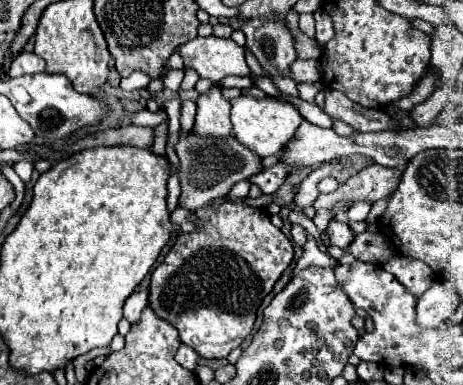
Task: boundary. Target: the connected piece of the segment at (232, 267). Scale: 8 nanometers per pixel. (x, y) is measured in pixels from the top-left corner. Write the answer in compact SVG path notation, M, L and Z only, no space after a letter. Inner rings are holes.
M225 202L217 208L209 204L195 214L209 228L193 234L181 234L177 238L163 264L159 264L151 274L149 306L157 312L157 316L169 320L169 324L179 330L181 342L191 346L199 356L227 358L227 354L233 348L241 346L241 342L253 330L257 308L293 260L293 246L291 240L281 232L281 228L271 224L267 212L245 202Z

